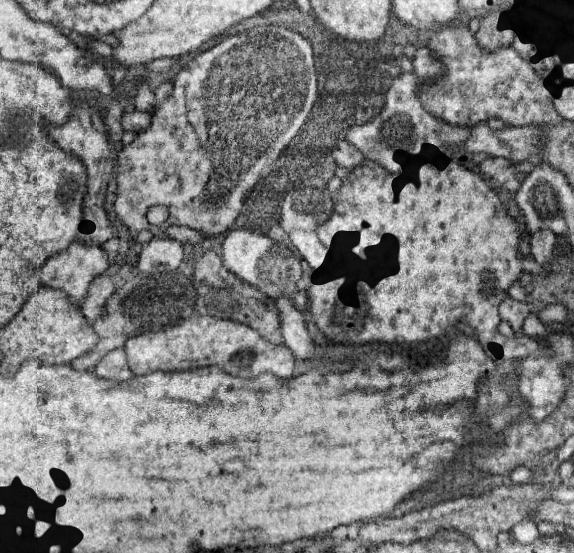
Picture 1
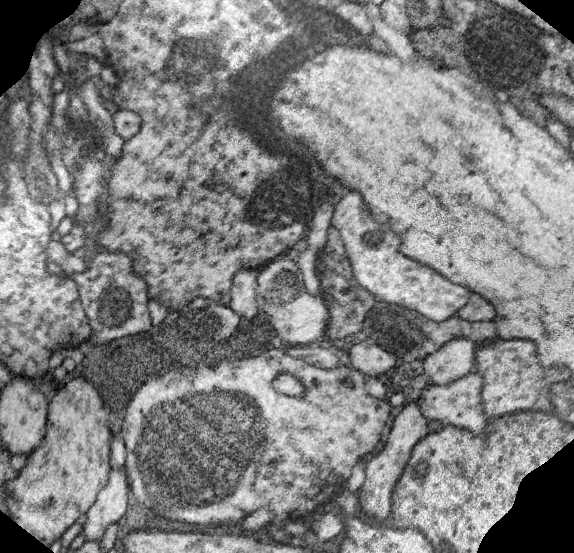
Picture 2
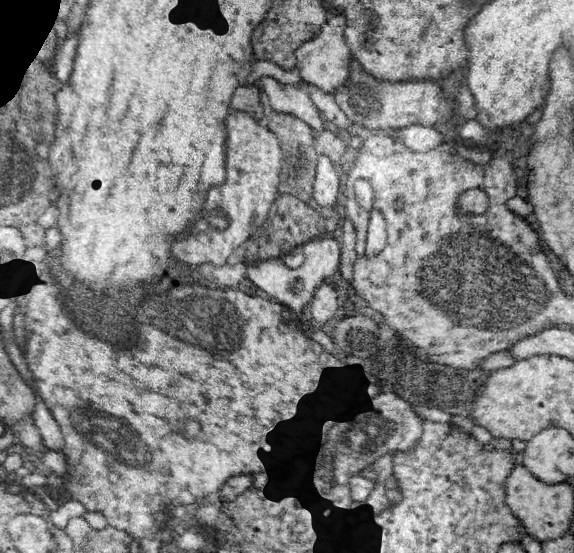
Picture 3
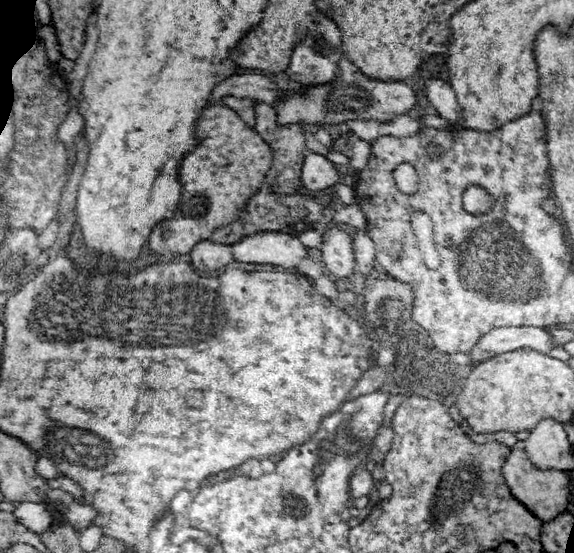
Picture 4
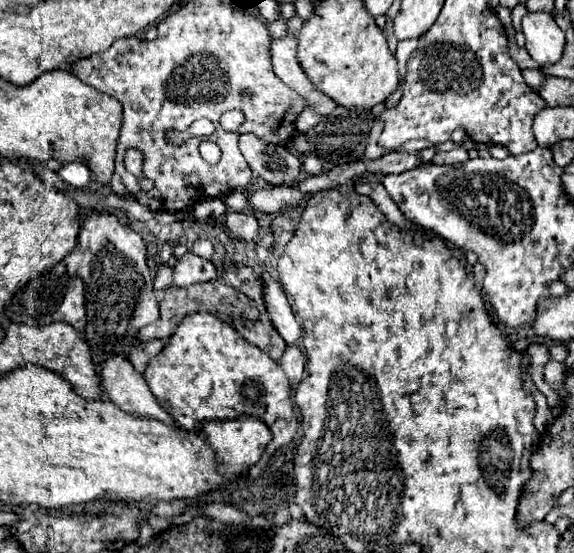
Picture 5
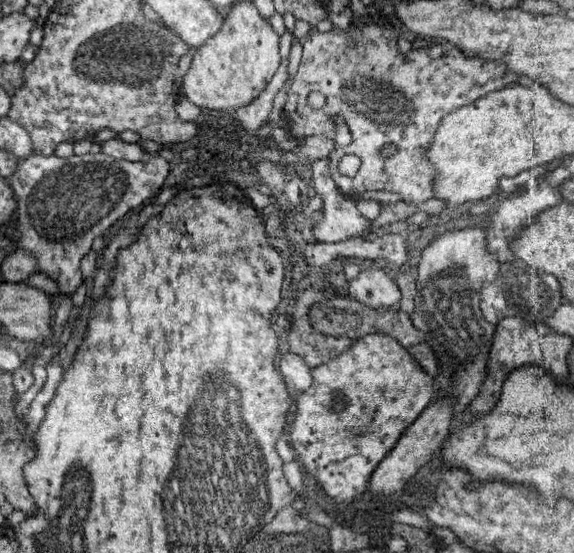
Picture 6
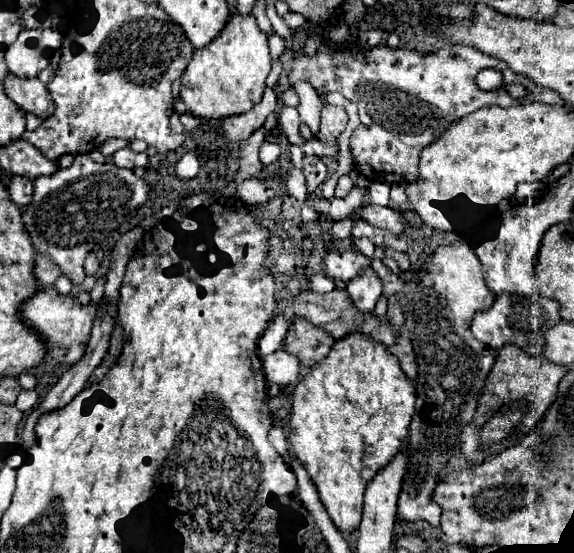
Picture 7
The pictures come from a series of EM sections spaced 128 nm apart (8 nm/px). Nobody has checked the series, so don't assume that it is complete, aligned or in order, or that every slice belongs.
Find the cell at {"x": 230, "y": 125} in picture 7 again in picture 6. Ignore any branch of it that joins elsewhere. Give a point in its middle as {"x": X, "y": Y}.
{"x": 251, "y": 117}

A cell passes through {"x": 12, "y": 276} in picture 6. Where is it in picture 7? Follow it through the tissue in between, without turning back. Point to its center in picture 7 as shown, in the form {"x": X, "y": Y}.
{"x": 46, "y": 273}

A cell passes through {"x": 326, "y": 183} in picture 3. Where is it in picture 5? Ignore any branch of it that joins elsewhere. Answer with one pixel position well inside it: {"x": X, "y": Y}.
{"x": 190, "y": 268}

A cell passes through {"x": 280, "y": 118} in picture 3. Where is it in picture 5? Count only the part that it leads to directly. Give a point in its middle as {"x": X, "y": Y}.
{"x": 221, "y": 300}

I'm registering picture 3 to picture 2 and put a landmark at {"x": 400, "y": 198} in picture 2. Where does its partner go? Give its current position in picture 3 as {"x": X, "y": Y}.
{"x": 176, "y": 209}

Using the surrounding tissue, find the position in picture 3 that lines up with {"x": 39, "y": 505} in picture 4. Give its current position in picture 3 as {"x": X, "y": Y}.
{"x": 52, "y": 479}

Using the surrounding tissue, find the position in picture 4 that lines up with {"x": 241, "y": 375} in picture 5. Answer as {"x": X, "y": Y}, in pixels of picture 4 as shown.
{"x": 204, "y": 193}

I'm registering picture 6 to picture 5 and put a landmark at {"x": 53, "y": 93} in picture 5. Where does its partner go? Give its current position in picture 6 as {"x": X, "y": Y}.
{"x": 524, "y": 98}

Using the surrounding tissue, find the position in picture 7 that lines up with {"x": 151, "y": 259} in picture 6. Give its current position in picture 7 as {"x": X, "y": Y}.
{"x": 153, "y": 270}

